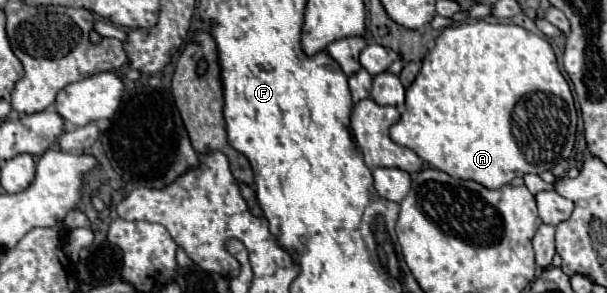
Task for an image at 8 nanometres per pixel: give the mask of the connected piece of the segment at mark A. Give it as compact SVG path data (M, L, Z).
M472 21L472 23L464 23L458 27L446 27L440 37L436 39L434 49L430 49L422 61L422 69L420 69L420 77L414 79L414 83L406 89L406 111L400 117L400 121L396 125L390 127L390 139L396 145L408 147L412 149L422 161L430 163L432 167L448 173L450 177L456 179L470 179L476 181L488 189L498 189L502 185L508 185L514 177L522 177L526 173L544 173L550 171L554 165L558 165L560 161L566 161L572 153L574 147L574 133L576 133L576 109L574 109L574 99L570 93L570 87L566 83L566 79L562 77L554 51L550 47L550 43L544 37L538 37L530 31L526 31L524 27L518 27L514 23L486 23L486 21Z

